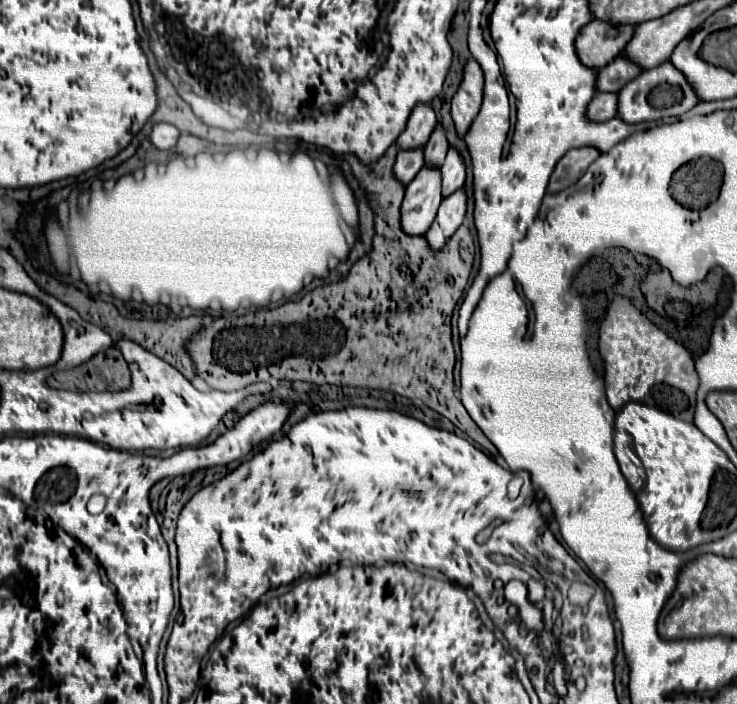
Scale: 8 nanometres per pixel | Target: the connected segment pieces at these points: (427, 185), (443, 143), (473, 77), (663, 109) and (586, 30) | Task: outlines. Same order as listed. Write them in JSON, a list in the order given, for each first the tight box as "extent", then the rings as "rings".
[{"extent":[402,167,442,235],"rings":[[[422,167],[406,187],[406,197],[402,203],[402,229],[406,233],[422,235],[430,229],[442,201],[440,183],[440,169]]]},{"extent":[424,123,448,167],"rings":[[[438,123],[434,127],[434,133],[430,135],[430,141],[426,143],[424,147],[424,161],[426,165],[432,165],[432,167],[442,167],[442,161],[446,157],[446,151],[448,151],[448,139],[446,139],[446,131],[444,131],[444,125]]]},{"extent":[452,57,484,137],"rings":[[[470,57],[466,67],[464,67],[462,83],[452,97],[452,117],[454,117],[456,131],[460,137],[464,137],[470,123],[474,121],[474,117],[480,111],[482,89],[484,89],[482,67],[474,61],[474,57]]]},{"extent":[618,61,700,123],"rings":[[[664,61],[654,69],[642,71],[634,81],[630,81],[630,85],[624,85],[618,91],[618,117],[628,123],[658,121],[662,117],[684,115],[698,103],[700,103],[700,97],[694,93],[694,87],[690,85],[690,81],[686,81],[686,75],[674,69],[670,61]]]},{"extent":[576,19,636,69],"rings":[[[594,19],[582,27],[576,37],[576,51],[584,65],[602,69],[614,57],[618,57],[634,35],[636,25],[612,25],[602,19]]]}]

